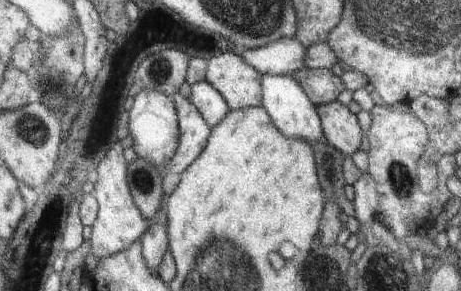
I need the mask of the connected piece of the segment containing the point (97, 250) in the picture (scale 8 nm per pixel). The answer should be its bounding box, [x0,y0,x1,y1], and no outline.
[89,141,146,259]

